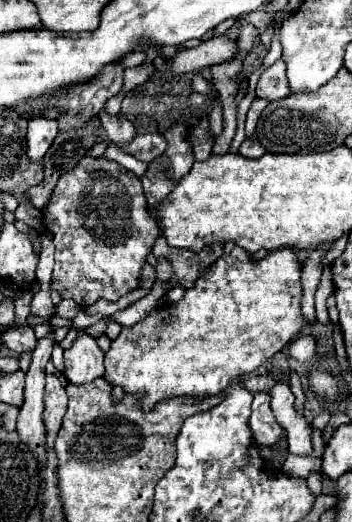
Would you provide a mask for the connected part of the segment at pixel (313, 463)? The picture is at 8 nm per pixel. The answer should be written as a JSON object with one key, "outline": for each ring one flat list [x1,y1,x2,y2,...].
{"outline":[[315,448,313,456,295,456,289,452,281,470,287,476,299,476,299,478,307,478,311,470,321,472,321,448]]}

